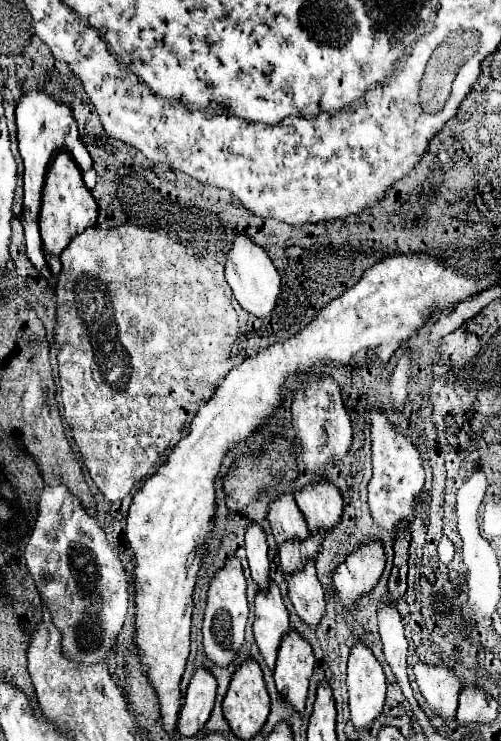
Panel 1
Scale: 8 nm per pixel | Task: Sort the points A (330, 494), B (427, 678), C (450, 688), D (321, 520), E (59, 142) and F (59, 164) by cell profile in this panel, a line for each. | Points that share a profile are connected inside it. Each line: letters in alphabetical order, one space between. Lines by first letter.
A D
B C
E
F

